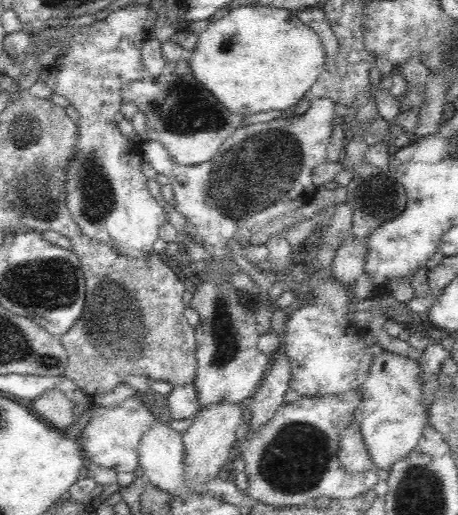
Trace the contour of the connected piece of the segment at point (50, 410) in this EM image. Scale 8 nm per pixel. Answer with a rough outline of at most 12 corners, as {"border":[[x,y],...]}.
{"border":[[49,389],[33,401],[39,419],[51,427],[75,427],[76,403]]}

